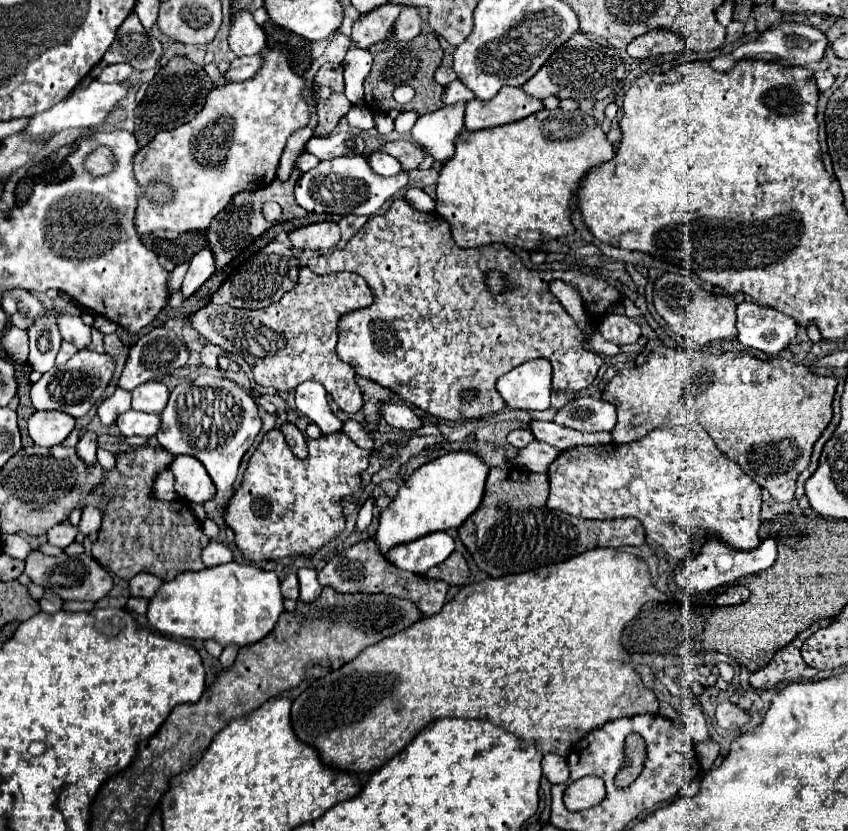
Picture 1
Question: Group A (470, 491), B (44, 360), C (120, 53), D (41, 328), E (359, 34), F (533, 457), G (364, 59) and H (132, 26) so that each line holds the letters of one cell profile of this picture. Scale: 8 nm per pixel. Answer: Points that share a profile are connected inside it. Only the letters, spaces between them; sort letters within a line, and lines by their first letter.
A
B D
C H
E
F
G

